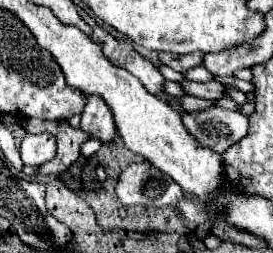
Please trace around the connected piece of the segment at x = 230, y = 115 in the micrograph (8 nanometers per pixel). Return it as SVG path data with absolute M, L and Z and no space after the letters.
M220 107L184 113L182 121L188 131L200 141L200 145L210 147L216 153L228 151L232 143L238 143L248 135L248 117L238 111L228 111Z

